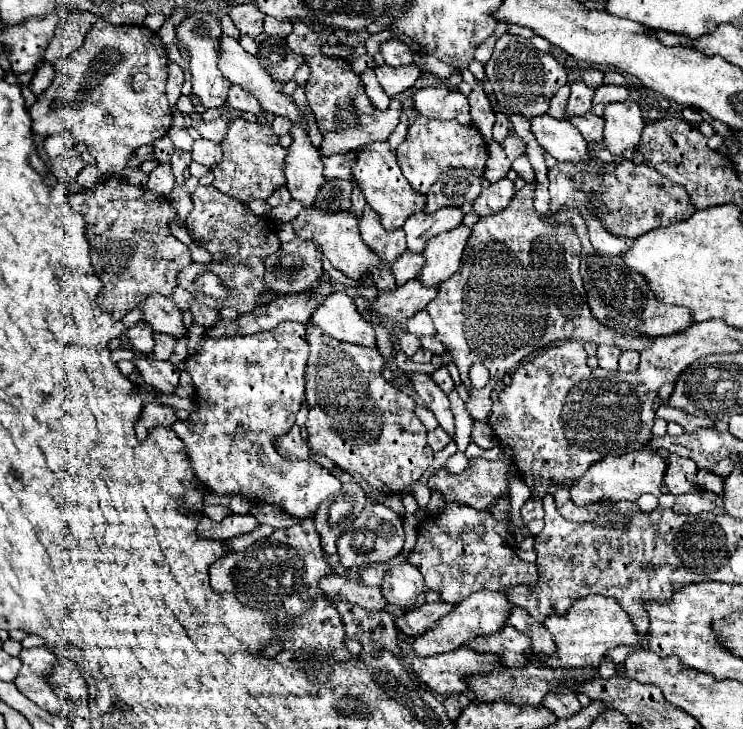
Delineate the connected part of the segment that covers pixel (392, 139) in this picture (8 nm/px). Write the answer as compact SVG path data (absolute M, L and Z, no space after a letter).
M402 109L401 119L394 132L389 136L388 142L392 149L396 149L404 140L408 133L408 117Z

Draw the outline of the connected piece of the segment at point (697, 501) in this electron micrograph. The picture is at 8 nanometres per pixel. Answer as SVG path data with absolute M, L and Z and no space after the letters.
M705 491L705 493L687 493L687 495L677 495L673 511L679 515L697 515L697 511L713 511L724 513L723 505L717 505L719 499L717 495Z

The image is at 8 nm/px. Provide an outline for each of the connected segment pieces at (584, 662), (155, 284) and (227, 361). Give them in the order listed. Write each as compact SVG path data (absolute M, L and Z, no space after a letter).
M589 595L585 599L575 601L563 615L549 615L545 619L545 629L551 633L555 643L553 655L537 655L533 649L529 649L529 661L539 661L551 669L597 669L601 659L605 657L607 649L613 649L617 645L635 645L641 643L641 649L647 647L647 635L641 637L635 633L635 625L627 617L627 613L619 607L615 599L601 597L601 595Z
M111 179L109 183L97 183L93 189L71 195L71 207L85 219L91 263L105 285L99 301L109 313L135 309L145 295L159 293L169 297L173 287L179 285L177 275L193 263L189 247L169 229L169 221L177 211L167 197L153 197L145 187L133 187L121 179Z
M291 321L279 323L273 331L261 331L257 335L247 337L201 337L197 353L191 359L187 359L187 371L189 375L197 377L193 379L193 383L197 391L205 391L205 395L199 393L195 397L197 411L193 411L187 421L175 421L171 429L177 433L181 441L185 441L193 469L209 491L217 495L243 493L253 501L275 503L287 513L301 519L315 511L327 497L341 491L341 481L315 461L285 459L273 447L273 439L289 431L289 427L295 424L297 411L305 403L303 375L307 355L309 343L305 341L305 325Z

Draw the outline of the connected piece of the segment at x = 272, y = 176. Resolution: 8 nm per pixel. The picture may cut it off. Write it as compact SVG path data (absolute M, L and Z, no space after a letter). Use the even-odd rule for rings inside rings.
M239 117L230 122L220 145L223 149L223 161L213 169L215 173L213 187L219 189L221 193L235 197L241 203L249 203L253 199L261 199L261 201L269 199L277 187L285 185L283 169L285 169L287 149L279 147L279 139L275 137L269 125L249 123ZM225 151L231 151L231 157L224 157Z

